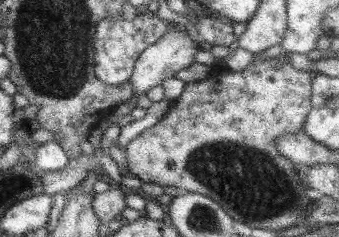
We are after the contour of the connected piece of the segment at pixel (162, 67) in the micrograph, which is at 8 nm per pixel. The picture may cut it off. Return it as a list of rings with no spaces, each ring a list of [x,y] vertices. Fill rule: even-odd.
[[[170,23],[169,30],[155,44],[145,47],[145,50],[139,54],[135,61],[131,76],[127,80],[135,97],[146,93],[155,86],[161,85],[165,78],[173,77],[173,73],[177,72],[177,70],[187,68],[187,66],[195,62],[194,55],[199,49],[199,43],[194,44],[192,42],[186,29],[179,32],[177,24]]]

